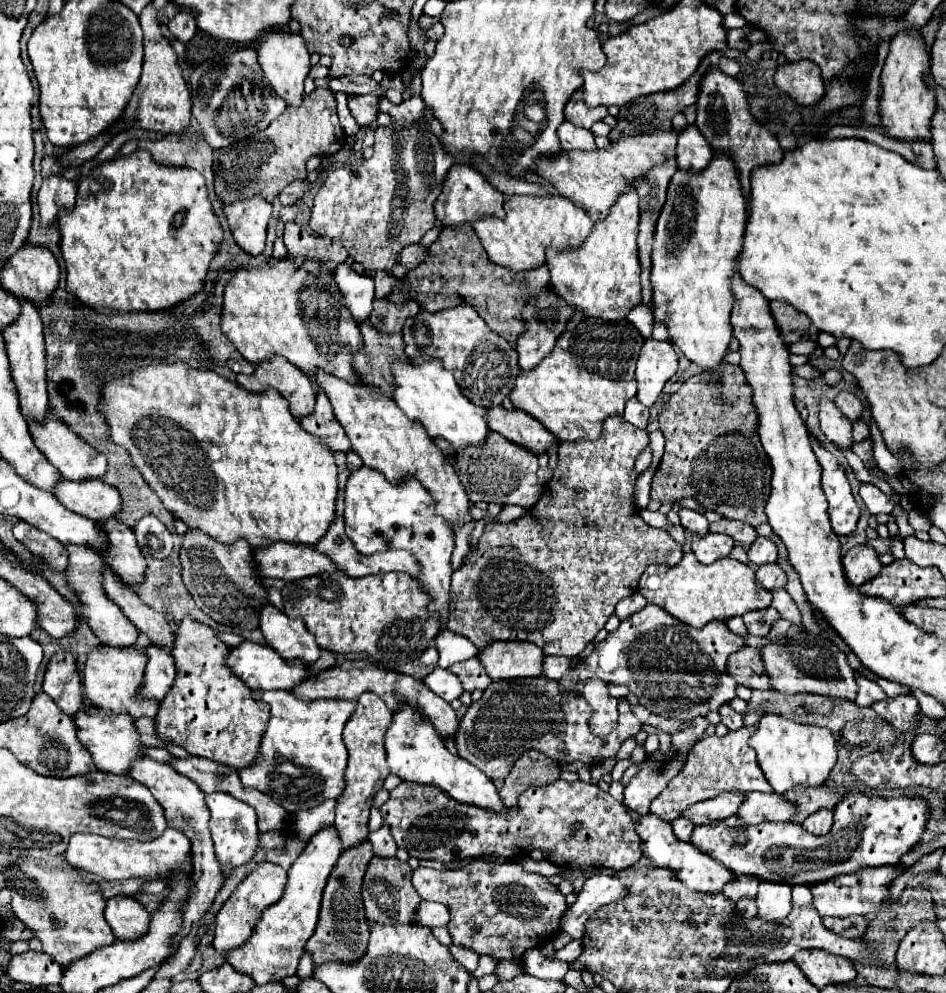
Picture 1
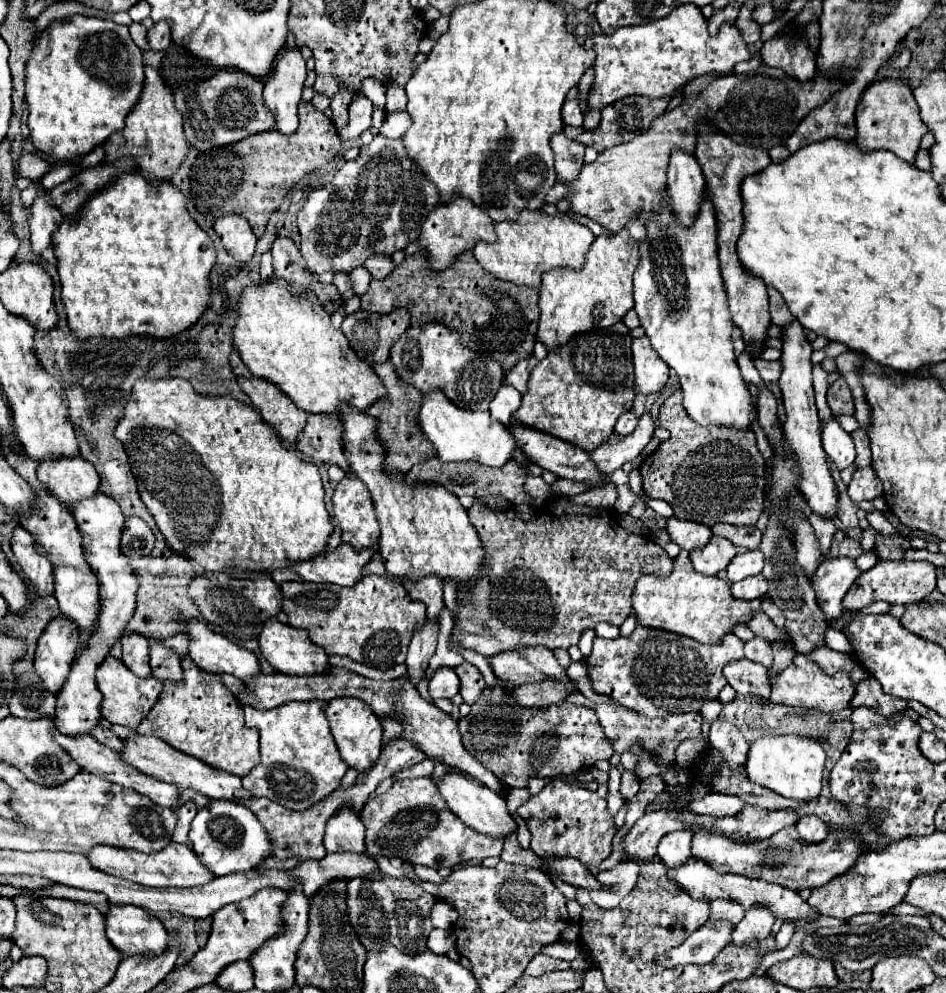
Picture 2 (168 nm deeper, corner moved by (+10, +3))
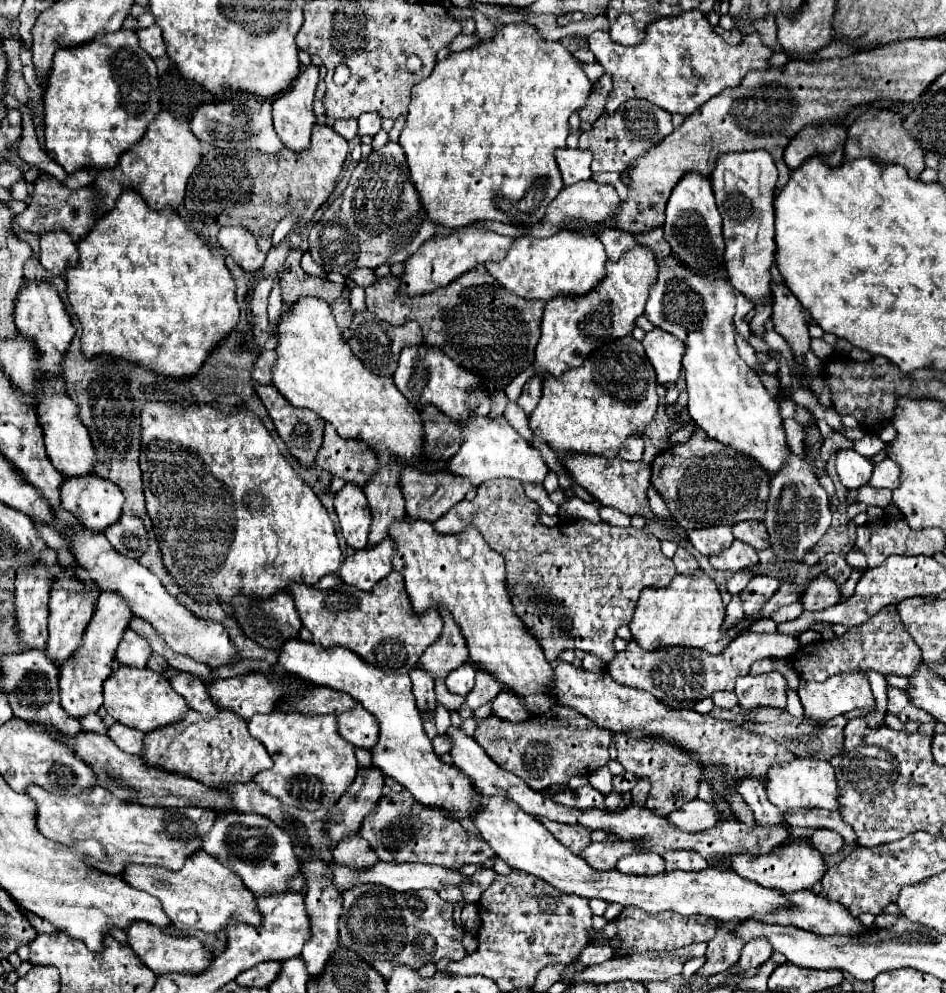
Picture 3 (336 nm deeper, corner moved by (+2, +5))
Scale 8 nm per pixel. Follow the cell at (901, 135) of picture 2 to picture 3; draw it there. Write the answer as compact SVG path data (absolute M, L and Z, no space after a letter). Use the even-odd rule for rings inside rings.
M867 111L853 123L847 135L849 137L845 141L845 157L843 157L845 161L869 157L879 163L903 165L909 171L909 177L913 179L919 179L921 171L925 169L925 163L923 163L925 155L921 153L921 145L917 145L917 141L913 141L913 137L909 137L909 133L901 129L901 119L891 111Z

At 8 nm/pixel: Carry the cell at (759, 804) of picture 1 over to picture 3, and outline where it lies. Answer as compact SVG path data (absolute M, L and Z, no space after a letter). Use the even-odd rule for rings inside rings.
M693 799L693 801L681 805L681 809L667 815L667 821L671 825L675 825L677 829L687 831L687 833L711 829L717 823L717 819L721 819L721 813L717 813L713 809L713 805L709 805L701 799Z

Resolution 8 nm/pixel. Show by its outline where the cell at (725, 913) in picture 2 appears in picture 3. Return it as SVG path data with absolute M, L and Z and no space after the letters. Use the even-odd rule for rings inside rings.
M717 925L717 933L713 941L707 945L707 963L697 971L703 977L717 975L737 963L737 957L743 949L743 941L739 937L733 937L733 931L737 925Z

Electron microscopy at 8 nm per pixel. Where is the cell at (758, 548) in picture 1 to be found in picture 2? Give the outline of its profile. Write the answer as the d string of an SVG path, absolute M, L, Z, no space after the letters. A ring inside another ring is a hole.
M761 549L745 551L741 555L735 555L733 561L727 565L727 579L735 583L743 577L761 573L761 569L763 569L763 551Z

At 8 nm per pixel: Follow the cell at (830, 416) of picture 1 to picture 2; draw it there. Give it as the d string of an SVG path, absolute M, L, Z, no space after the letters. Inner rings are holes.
M835 417L821 421L821 441L827 457L839 467L845 469L855 461L855 445L851 435L837 423Z

